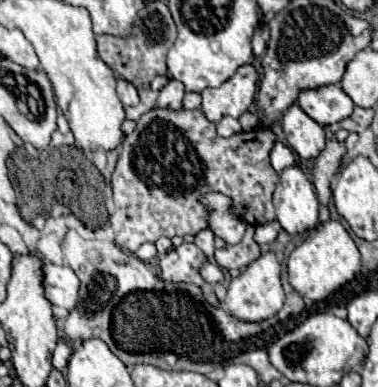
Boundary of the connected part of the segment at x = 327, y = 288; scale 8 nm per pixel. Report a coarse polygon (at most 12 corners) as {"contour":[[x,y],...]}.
{"contour":[[339,221],[311,229],[287,261],[291,287],[311,301],[361,269]]}

